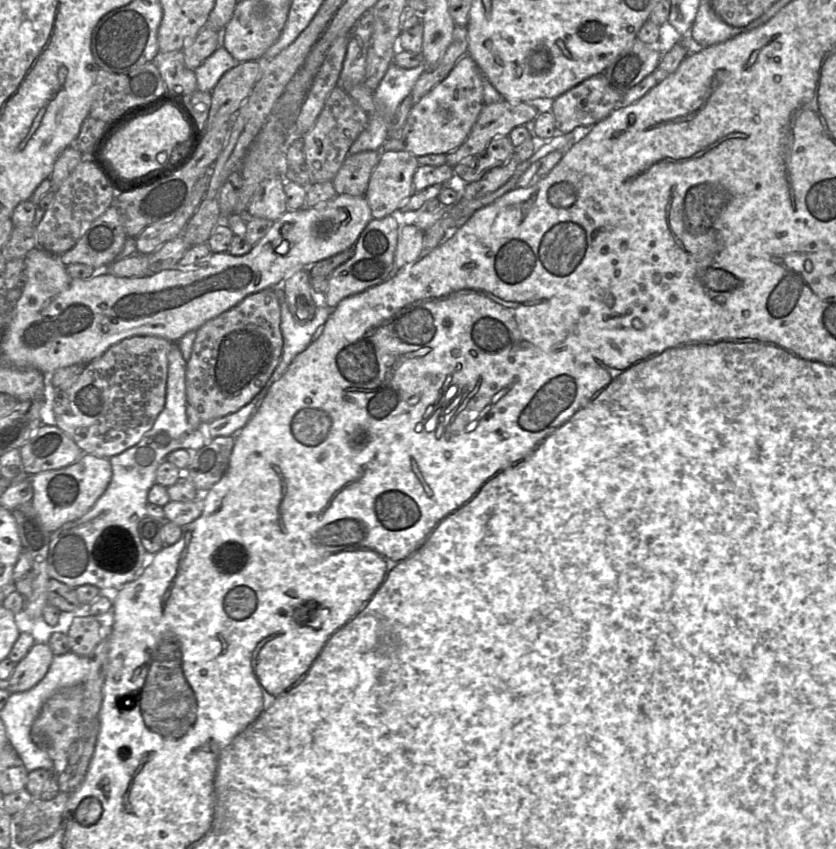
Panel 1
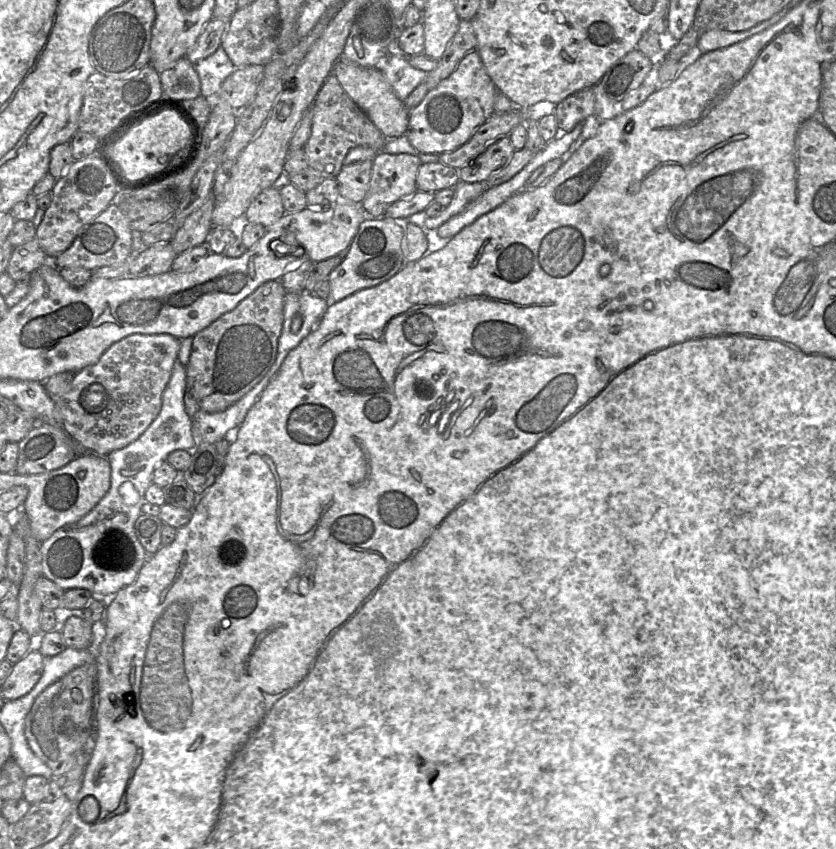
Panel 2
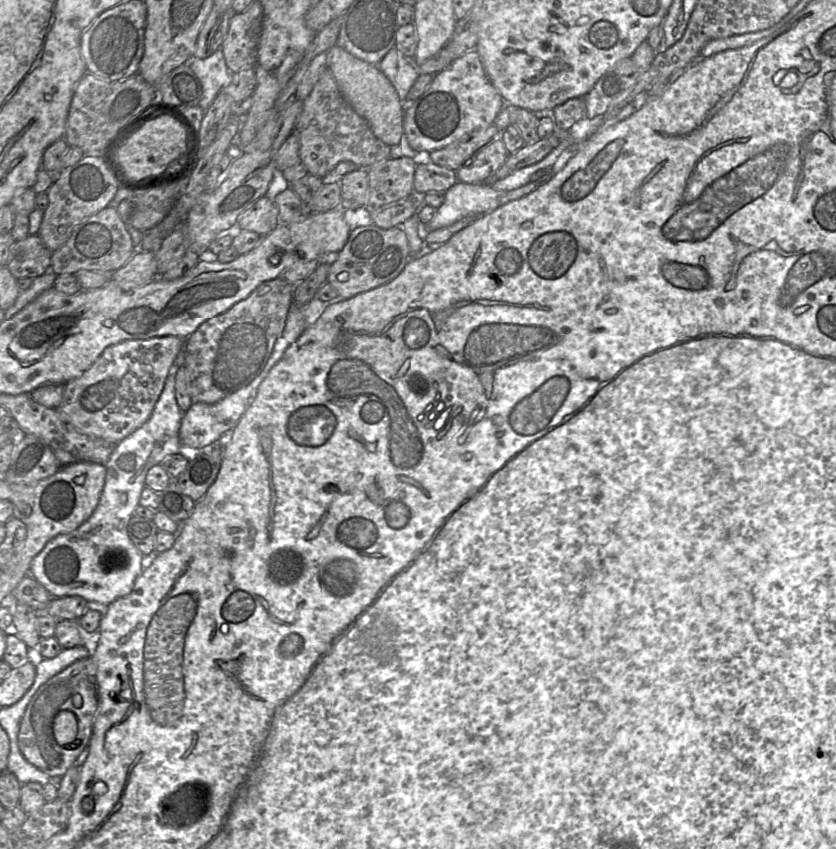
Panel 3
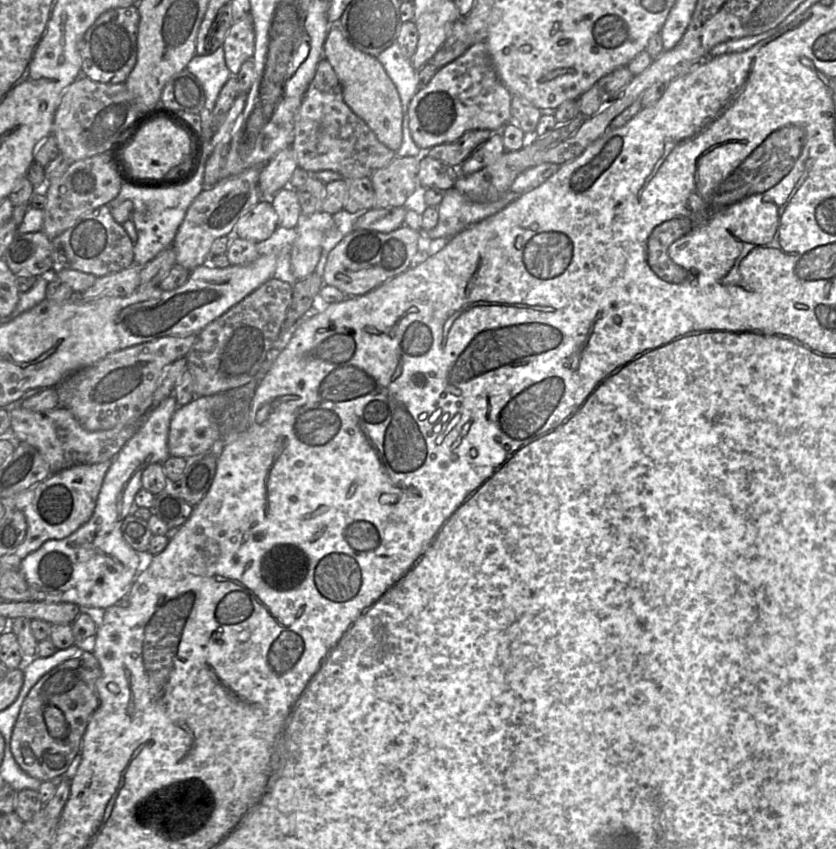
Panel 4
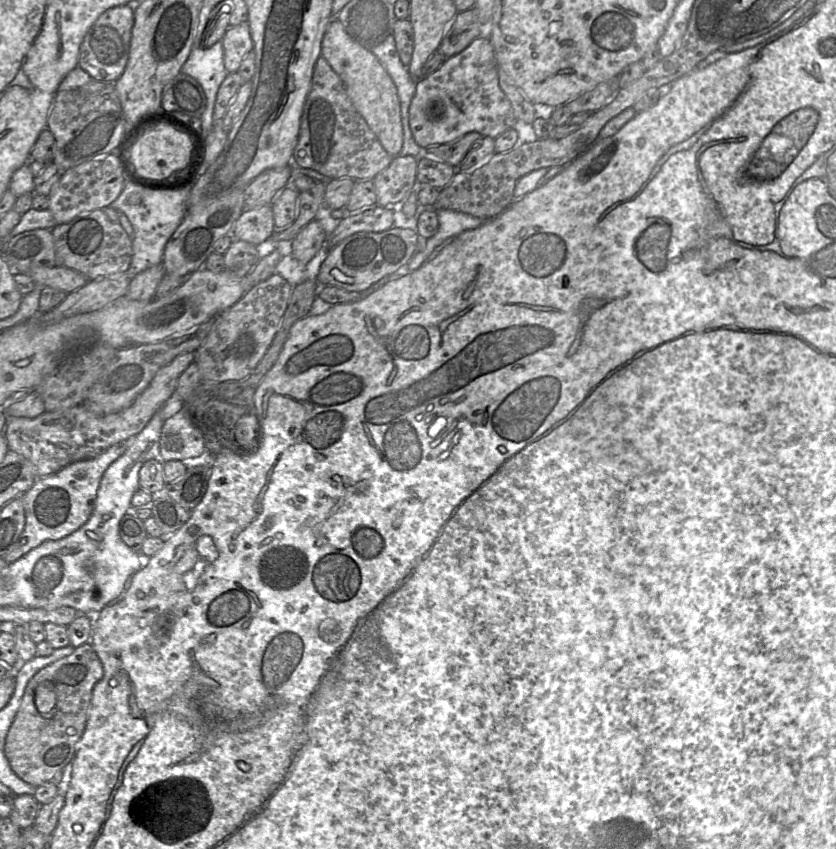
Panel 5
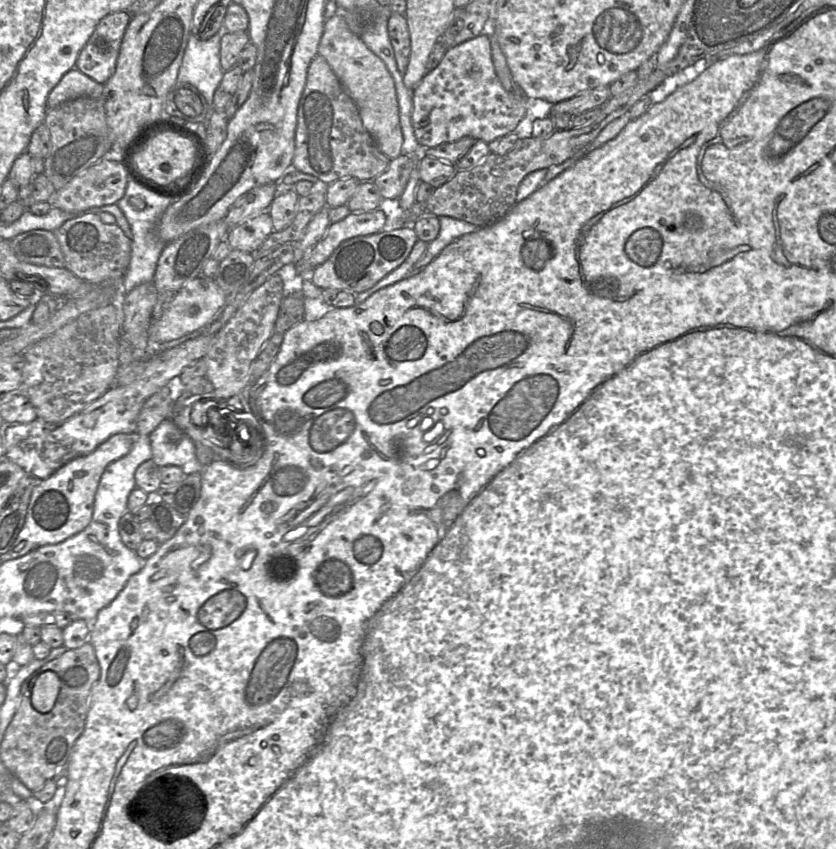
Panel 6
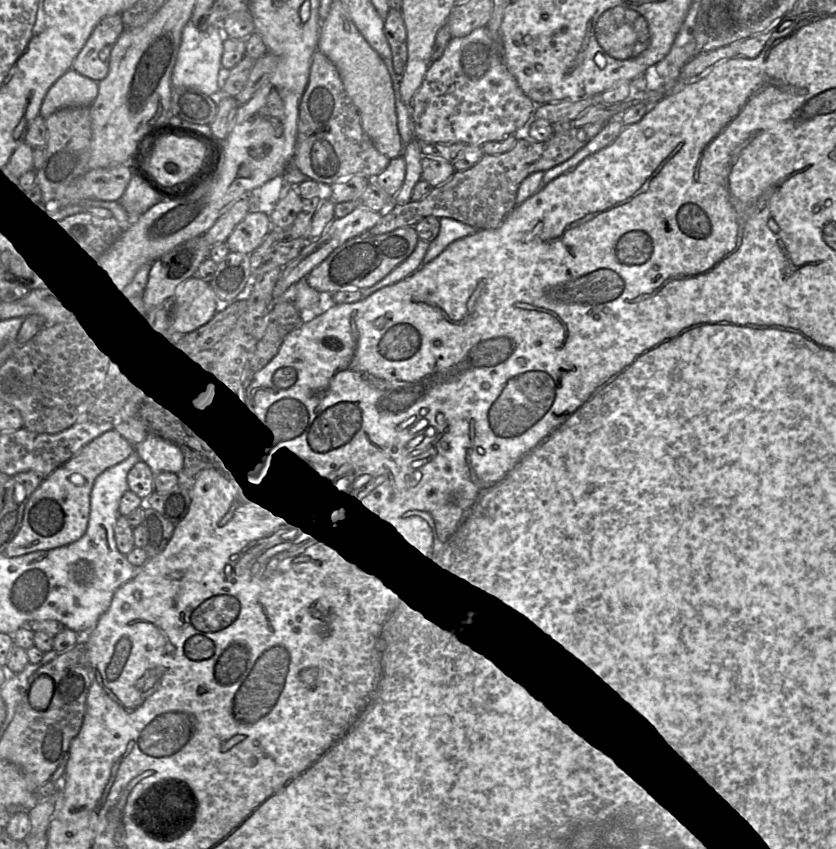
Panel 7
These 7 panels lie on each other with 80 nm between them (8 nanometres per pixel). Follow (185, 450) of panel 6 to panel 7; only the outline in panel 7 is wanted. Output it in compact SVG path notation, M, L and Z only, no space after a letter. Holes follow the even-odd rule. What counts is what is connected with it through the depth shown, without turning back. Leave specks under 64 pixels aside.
M149 433L142 443L135 446L135 452L138 453L140 460L149 465L155 476L161 472L182 473L184 457L181 449L157 434Z

